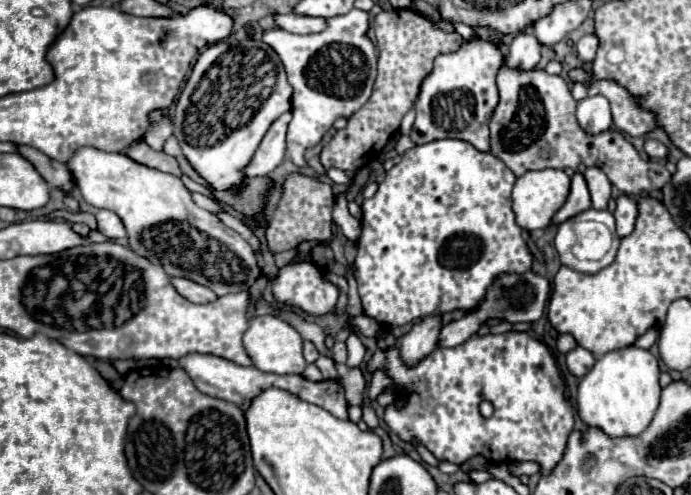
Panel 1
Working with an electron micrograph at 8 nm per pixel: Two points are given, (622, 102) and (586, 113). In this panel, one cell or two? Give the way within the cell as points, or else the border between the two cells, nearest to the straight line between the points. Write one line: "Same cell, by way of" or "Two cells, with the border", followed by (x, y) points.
Two cells, with the border (588, 95), (594, 96), (597, 94), (602, 94), (603, 96), (605, 96), (605, 98), (607, 98), (607, 100), (609, 100), (613, 119), (613, 128)

